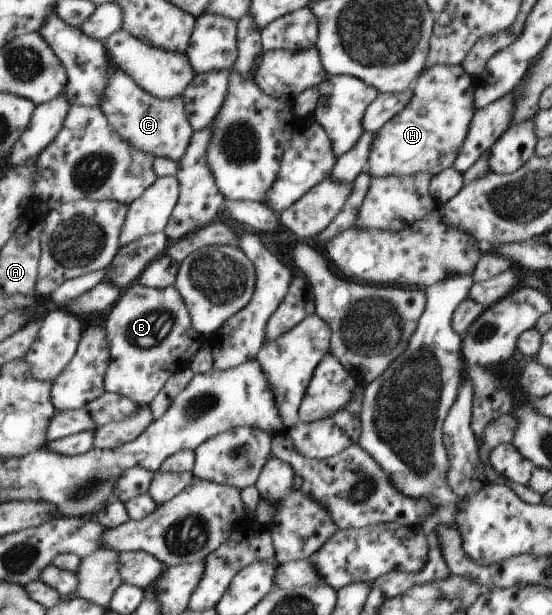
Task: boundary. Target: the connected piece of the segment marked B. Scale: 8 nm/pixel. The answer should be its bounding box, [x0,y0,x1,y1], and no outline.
[103,281,207,406]

